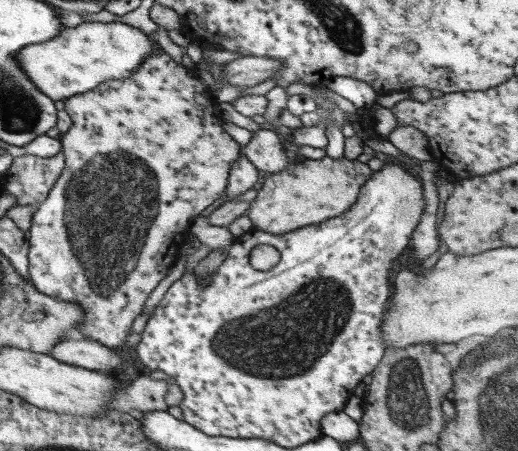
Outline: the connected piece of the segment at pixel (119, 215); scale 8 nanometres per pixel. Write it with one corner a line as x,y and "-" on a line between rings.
147,35
147,37
153,36
154,51
152,51
152,55
148,55
144,59
140,68
131,77
110,79
100,83
99,87
95,87
94,90
86,91
85,94
72,95
64,101
64,110
72,119
71,128
66,135
61,136
62,150
66,157
65,168
63,168
63,172
54,183
45,201
35,208
31,226
25,234
30,245
28,249
28,270
29,278
32,281
31,285
37,291
52,296
59,301
76,301
86,310
86,315
82,319
82,323
76,327
74,335
95,340
110,348
124,347
131,329
131,323
141,315
149,295
153,293
155,287
161,283
161,279
168,274
170,268
180,257
180,251
187,239
190,225
200,215
201,211
207,209
211,203
215,203
219,197
222,197
222,193
226,190
228,184
231,165
242,155
242,146
237,144
237,141
233,140
231,135
225,132
225,129
221,126
223,122
221,110
213,92
201,84
195,71
189,71
185,66
173,61
171,56
157,44
155,35

